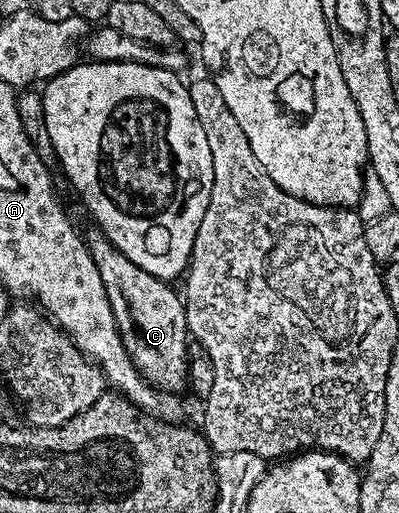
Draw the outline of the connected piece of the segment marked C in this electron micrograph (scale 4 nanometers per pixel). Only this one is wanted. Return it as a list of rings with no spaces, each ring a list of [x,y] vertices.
[[[99,228],[84,231],[85,247],[89,249],[95,268],[99,268],[99,280],[107,288],[107,300],[115,316],[115,324],[121,333],[123,344],[137,365],[137,371],[150,386],[170,395],[185,390],[189,376],[191,346],[189,331],[185,329],[185,302],[182,295],[172,290],[164,278],[143,272],[139,264],[127,260],[112,240]]]

